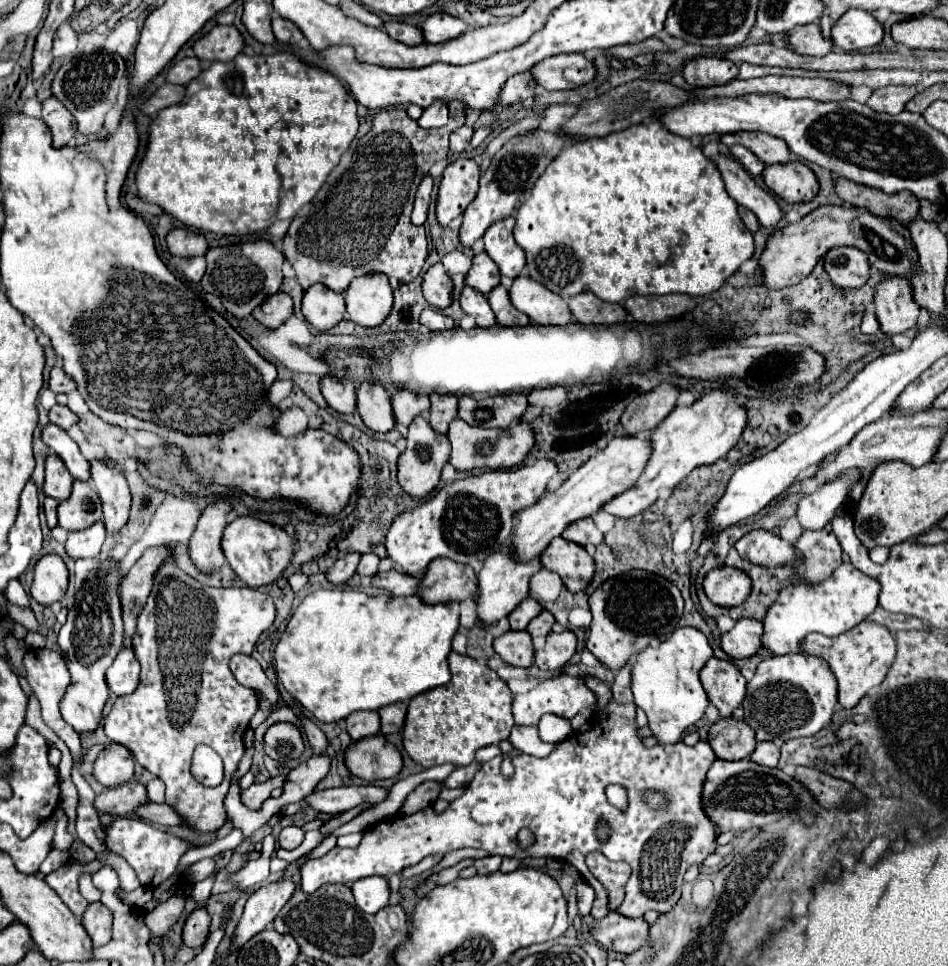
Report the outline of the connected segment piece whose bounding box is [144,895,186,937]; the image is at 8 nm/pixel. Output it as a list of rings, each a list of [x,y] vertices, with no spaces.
[[[171,896],[152,912],[144,915],[145,925],[152,933],[164,937],[178,921],[185,903],[186,899],[184,897]]]

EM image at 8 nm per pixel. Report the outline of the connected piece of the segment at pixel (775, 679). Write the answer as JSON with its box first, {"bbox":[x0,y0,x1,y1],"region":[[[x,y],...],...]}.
{"bbox":[743,654,837,744],"region":[[[799,654],[773,656],[769,660],[763,660],[757,666],[755,676],[747,682],[747,696],[743,700],[745,722],[755,730],[757,740],[769,740],[775,744],[783,744],[785,740],[791,740],[791,738],[817,734],[819,730],[831,724],[835,706],[837,706],[837,680],[829,672],[827,662],[815,656],[799,656]]]}

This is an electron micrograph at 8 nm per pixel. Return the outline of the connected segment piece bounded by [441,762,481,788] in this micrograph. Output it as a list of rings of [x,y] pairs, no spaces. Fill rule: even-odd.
[[[473,762],[469,766],[463,766],[463,768],[455,768],[441,784],[445,784],[447,788],[459,788],[459,786],[465,786],[473,780],[473,774],[479,770],[481,762]]]

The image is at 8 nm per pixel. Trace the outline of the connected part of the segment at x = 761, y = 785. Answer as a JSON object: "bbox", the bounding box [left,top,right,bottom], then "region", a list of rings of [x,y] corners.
{"bbox":[703,758,819,832],"region":[[[749,758],[741,762],[713,762],[703,786],[703,808],[707,816],[717,824],[719,832],[763,828],[771,822],[779,822],[781,814],[797,818],[805,826],[811,826],[811,820],[815,820],[819,812],[815,796],[799,780],[787,776],[779,768],[759,766]]]}

